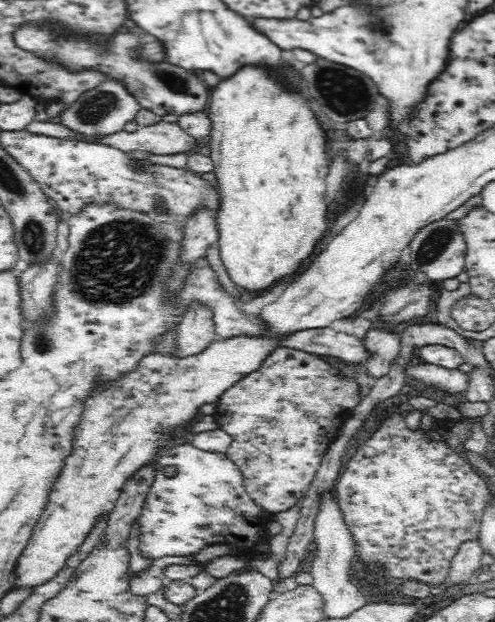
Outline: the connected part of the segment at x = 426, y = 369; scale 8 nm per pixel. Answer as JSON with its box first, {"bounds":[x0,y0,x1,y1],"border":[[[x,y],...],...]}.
{"bounds":[403,361,470,393],"border":[[[411,361],[409,363],[403,363],[404,378],[415,379],[423,385],[429,385],[429,387],[435,387],[439,391],[447,391],[447,393],[463,393],[470,385],[470,377],[468,373],[462,373],[461,371],[446,369],[432,363],[419,363],[419,365],[413,365]]]}

